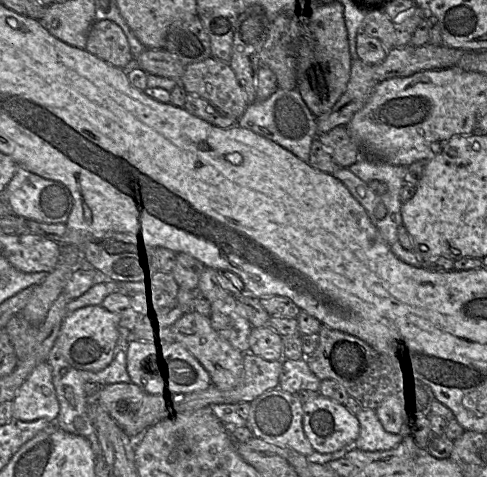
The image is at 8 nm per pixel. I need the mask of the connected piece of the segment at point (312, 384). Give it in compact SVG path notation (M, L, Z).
M306 359L283 360L278 388L291 394L301 390L318 392L321 380L310 370Z

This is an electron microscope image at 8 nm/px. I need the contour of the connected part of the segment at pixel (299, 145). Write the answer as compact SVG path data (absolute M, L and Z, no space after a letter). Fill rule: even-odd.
M278 88L269 98L248 104L238 120L238 126L272 140L306 163L310 160L311 144L318 137L316 116L310 111L297 89Z

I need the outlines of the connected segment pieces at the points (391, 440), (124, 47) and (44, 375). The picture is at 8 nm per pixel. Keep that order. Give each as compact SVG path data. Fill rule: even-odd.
M362 409L355 416L359 422L359 434L352 447L367 452L385 451L402 440L404 434L391 434L383 429L374 409Z
M110 20L94 21L85 50L118 68L124 68L133 59L124 32Z
M41 362L17 390L12 400L12 418L24 422L46 419L54 423L58 413L51 367L47 362Z

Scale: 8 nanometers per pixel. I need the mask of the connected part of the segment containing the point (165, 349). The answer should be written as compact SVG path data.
M181 341L170 345L129 342L125 352L129 383L133 381L148 393L165 395L173 391L202 391L212 384L209 372Z

